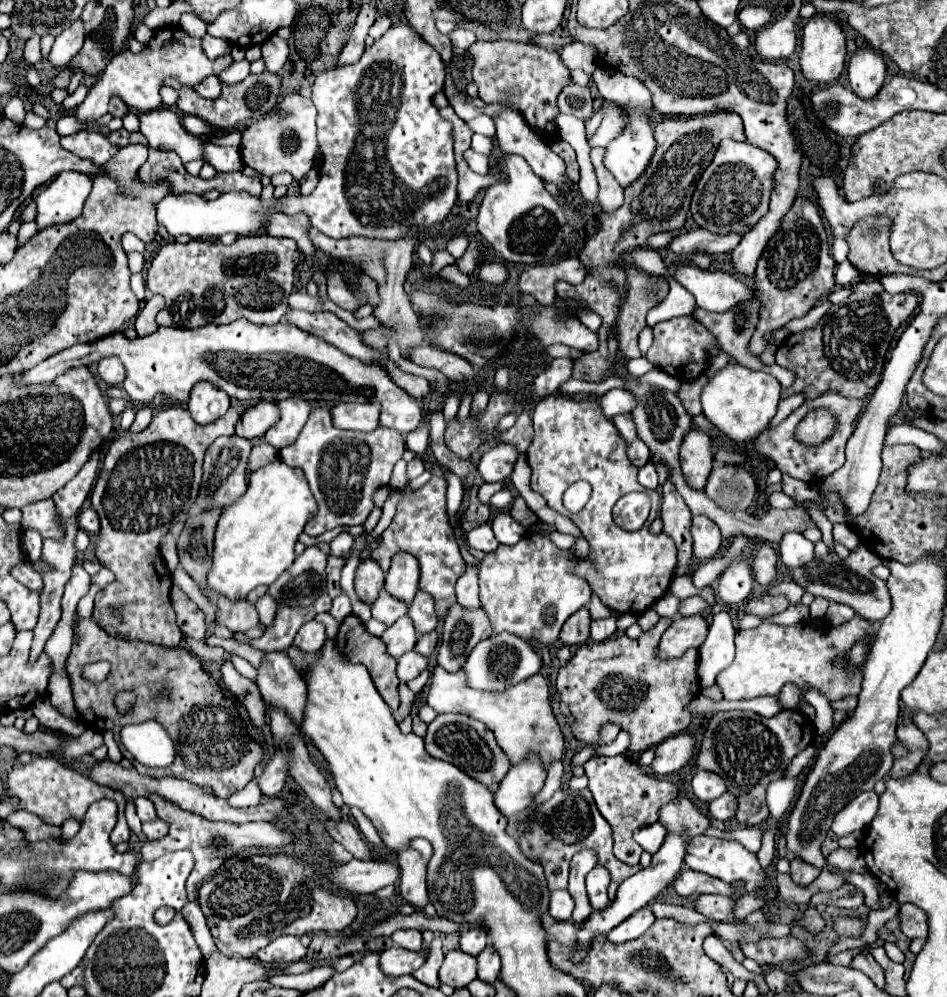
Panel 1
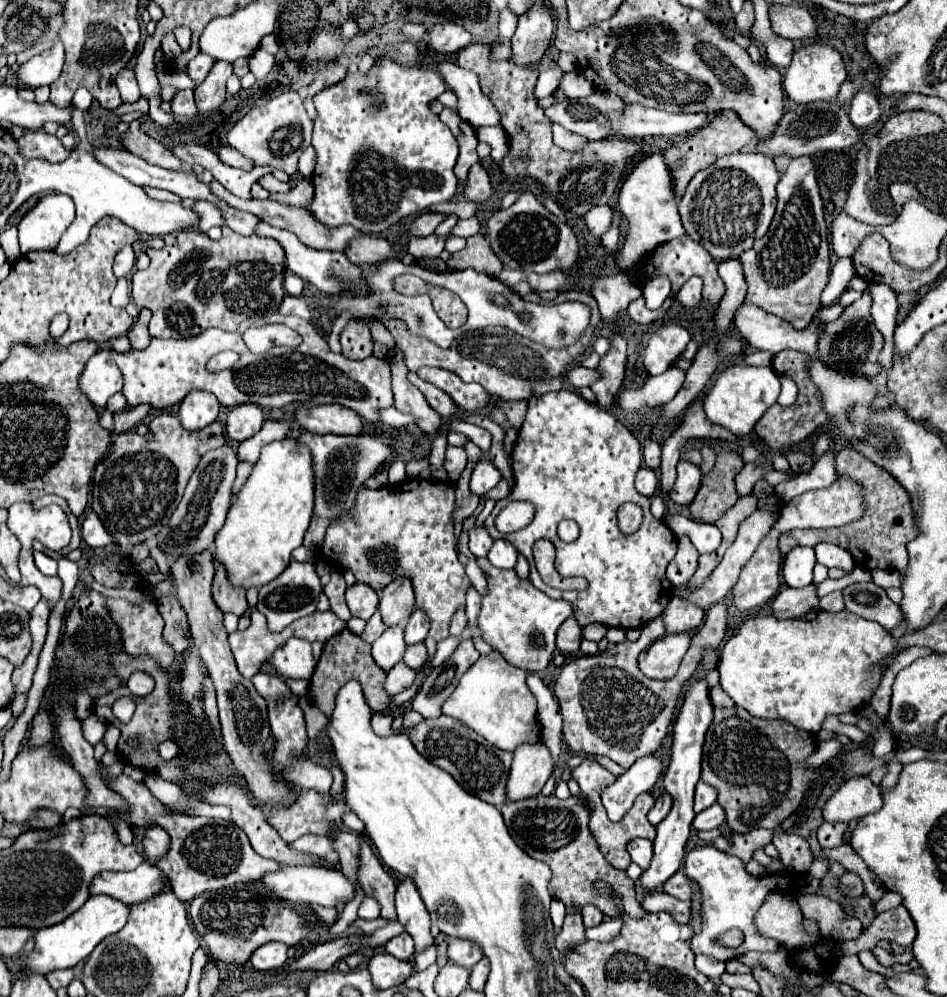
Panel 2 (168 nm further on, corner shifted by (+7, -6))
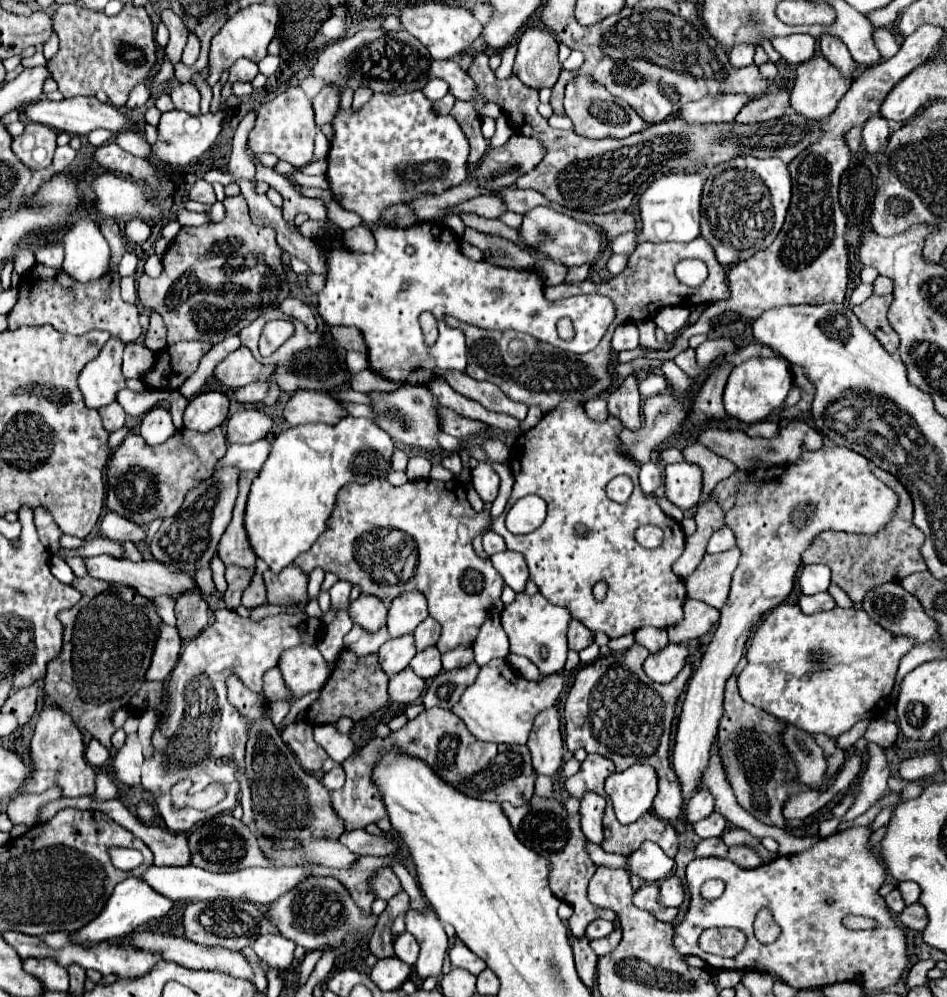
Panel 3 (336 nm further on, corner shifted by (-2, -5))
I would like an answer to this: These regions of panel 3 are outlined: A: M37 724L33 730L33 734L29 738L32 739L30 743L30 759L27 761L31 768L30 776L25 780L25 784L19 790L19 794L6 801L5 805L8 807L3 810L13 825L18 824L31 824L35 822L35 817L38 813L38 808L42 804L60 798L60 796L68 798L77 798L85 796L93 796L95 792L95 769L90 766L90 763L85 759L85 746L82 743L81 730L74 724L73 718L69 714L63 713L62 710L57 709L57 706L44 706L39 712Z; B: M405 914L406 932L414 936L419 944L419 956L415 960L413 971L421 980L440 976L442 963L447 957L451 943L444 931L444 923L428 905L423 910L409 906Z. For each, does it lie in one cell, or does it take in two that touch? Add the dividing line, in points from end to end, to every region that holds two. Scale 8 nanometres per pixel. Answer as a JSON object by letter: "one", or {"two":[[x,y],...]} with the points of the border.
{"A":{"two":[[19,794],[41,793],[51,787],[58,787],[61,795]]},"B":"one"}

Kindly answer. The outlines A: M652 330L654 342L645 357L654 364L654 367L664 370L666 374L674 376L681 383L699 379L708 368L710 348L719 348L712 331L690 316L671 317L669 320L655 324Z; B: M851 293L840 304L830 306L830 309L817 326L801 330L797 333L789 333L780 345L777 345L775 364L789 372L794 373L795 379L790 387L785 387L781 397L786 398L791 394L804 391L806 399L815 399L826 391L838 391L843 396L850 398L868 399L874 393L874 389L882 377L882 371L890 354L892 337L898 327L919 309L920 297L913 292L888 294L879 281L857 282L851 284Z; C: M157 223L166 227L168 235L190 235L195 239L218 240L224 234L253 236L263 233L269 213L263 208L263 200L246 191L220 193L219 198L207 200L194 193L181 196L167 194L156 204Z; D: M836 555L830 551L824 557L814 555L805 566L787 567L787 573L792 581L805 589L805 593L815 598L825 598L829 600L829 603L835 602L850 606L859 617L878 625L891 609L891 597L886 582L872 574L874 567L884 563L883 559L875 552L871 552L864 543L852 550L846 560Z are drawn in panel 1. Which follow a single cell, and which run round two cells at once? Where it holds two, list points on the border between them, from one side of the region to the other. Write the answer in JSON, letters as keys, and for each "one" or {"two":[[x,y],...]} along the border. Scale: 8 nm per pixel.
{"A":"one","B":"one","C":"one","D":"one"}

